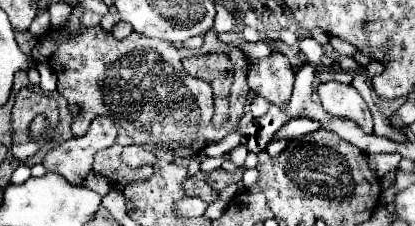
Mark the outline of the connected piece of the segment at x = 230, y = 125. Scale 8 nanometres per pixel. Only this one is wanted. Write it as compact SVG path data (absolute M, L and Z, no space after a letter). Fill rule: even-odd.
M101 26L83 28L79 36L75 36L73 40L67 40L67 42L59 44L57 52L49 58L49 64L51 64L51 68L57 74L57 92L61 96L65 96L67 102L77 104L81 108L79 114L73 120L73 126L71 126L73 128L73 134L75 136L83 136L85 130L89 128L89 124L97 116L111 116L115 120L121 120L121 128L119 128L119 134L121 136L119 138L123 138L123 140L119 140L117 144L113 144L111 148L107 148L103 152L97 152L95 162L93 162L93 172L103 174L113 184L127 186L131 182L145 180L145 168L141 168L141 166L145 166L145 164L149 164L153 160L151 152L147 152L147 150L153 150L153 154L159 160L175 162L175 160L183 158L183 154L181 154L183 150L189 150L189 154L197 154L207 144L223 140L223 136L229 130L235 130L239 125L240 118L243 116L243 110L245 110L247 96L249 96L247 82L245 80L243 82L241 80L237 82L235 94L233 94L233 100L231 100L231 108L229 108L229 119L219 128L215 128L211 124L211 116L213 116L213 94L211 94L211 88L203 80L191 80L191 76L185 74L185 70L183 70L183 54L185 52L179 52L169 42L161 42L161 40L155 40L155 38L147 38L147 36L141 36L137 32L133 32L125 40L115 40L111 34L103 32ZM169 134L179 134L181 140L163 142L161 136L167 138ZM119 152L121 152L123 164L127 164L131 168L139 168L139 170L131 170L127 166L121 166L119 164Z

